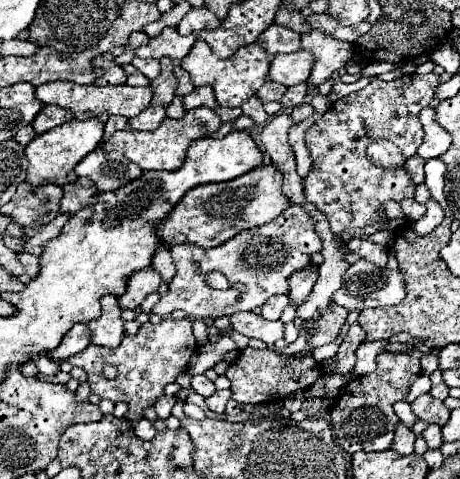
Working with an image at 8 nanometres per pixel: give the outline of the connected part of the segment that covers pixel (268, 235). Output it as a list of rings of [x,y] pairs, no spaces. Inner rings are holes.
[[[296,205],[284,209],[278,219],[242,231],[214,249],[204,249],[192,243],[174,245],[170,247],[170,253],[176,265],[176,275],[170,279],[168,293],[160,297],[152,313],[164,317],[180,309],[196,319],[206,319],[206,317],[216,319],[232,315],[236,311],[252,311],[254,307],[260,307],[268,297],[286,293],[290,273],[294,273],[294,269],[304,269],[310,263],[312,253],[320,249],[322,241],[318,241],[318,235],[314,233],[314,221],[302,207]],[[214,269],[228,277],[228,283],[232,285],[230,289],[216,291],[206,285],[204,277],[208,271]],[[238,283],[244,285],[244,291],[234,289],[234,285]]]

